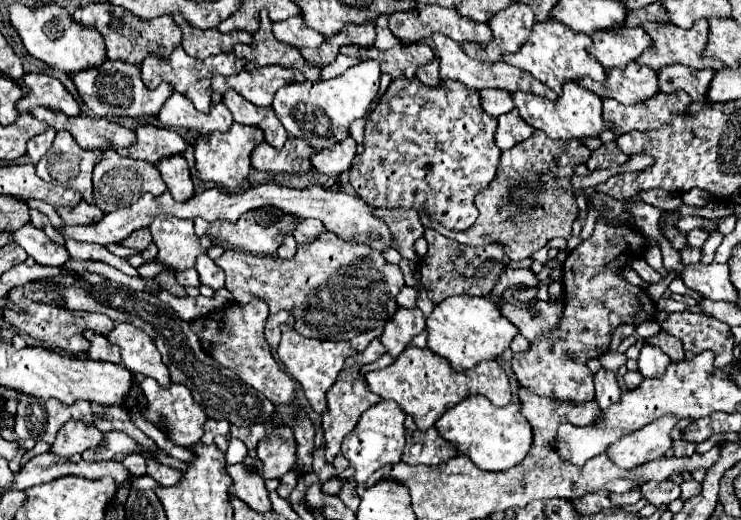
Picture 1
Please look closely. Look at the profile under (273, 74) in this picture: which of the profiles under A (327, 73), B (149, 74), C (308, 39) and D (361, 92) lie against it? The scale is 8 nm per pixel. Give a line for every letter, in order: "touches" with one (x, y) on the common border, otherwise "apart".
A: apart
B: touches (222, 75)
C: apart
D: touches (283, 85)

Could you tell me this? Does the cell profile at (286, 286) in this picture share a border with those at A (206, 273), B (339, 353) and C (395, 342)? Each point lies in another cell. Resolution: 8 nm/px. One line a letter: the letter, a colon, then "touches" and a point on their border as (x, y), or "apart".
A: touches (221, 270)
B: touches (318, 338)
C: touches (391, 316)

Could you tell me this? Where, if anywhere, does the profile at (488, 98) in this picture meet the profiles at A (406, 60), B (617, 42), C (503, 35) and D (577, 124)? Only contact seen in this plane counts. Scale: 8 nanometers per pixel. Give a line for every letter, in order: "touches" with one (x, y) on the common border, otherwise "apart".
A: apart
B: apart
C: apart
D: touches (513, 100)

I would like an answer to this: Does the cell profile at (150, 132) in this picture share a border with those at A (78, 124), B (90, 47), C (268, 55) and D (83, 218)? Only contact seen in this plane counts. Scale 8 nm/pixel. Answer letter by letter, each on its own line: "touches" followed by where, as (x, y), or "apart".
A: touches (128, 146)
B: apart
C: apart
D: apart

